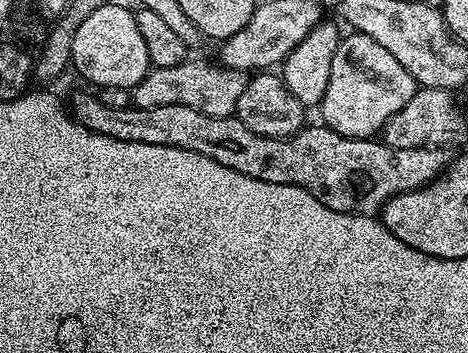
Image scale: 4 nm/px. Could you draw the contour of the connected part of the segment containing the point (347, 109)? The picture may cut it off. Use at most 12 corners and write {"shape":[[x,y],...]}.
{"shape":[[363,32],[338,41],[320,105],[374,138],[412,98],[408,70]]}

